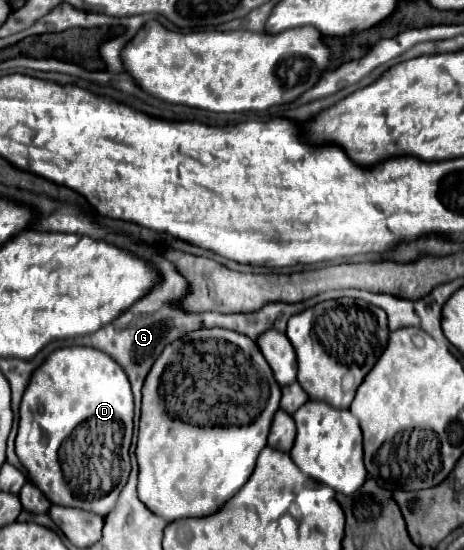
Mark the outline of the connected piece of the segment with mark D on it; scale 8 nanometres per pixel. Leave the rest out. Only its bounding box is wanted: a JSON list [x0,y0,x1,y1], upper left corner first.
[16,345,132,517]

